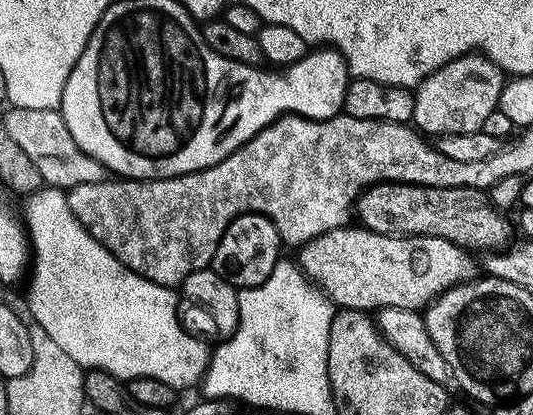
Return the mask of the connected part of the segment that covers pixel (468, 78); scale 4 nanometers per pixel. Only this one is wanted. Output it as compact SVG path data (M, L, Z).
M470 53L455 57L451 61L447 61L447 65L435 69L435 73L431 73L423 82L417 84L413 91L415 113L412 126L426 137L483 131L483 121L487 121L487 116L491 112L498 110L506 82L506 72L502 71L501 67L495 65L495 61L491 61L486 55Z

